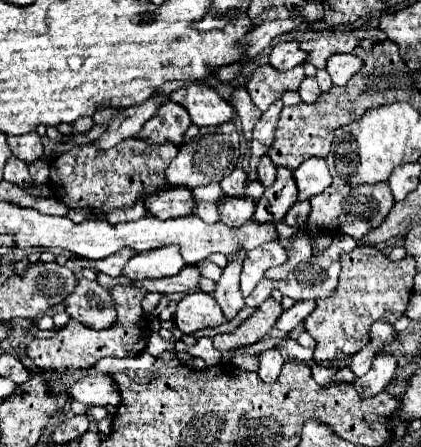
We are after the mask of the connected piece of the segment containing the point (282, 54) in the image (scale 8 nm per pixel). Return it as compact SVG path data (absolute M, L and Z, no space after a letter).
M290 41L290 43L278 43L272 53L270 53L270 65L280 69L280 71L286 71L286 69L292 69L300 63L304 63L306 59L306 51L300 49L300 43L298 41Z

